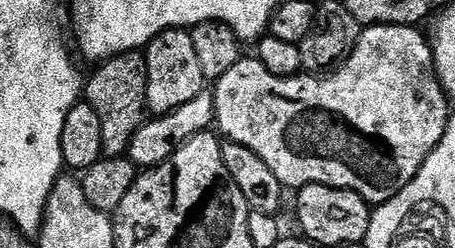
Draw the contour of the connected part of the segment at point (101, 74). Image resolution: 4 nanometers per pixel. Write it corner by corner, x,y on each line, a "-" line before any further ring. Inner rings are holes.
141,51
125,52
99,63
94,77
84,84
84,100
100,118
103,156
126,156
130,143
148,119
146,106
146,57

